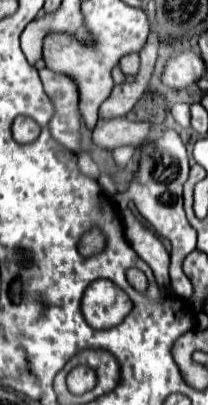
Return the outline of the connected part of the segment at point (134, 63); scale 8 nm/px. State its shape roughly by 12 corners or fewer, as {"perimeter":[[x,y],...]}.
{"perimeter":[[139,53],[121,57],[119,67],[127,77],[139,73]]}

